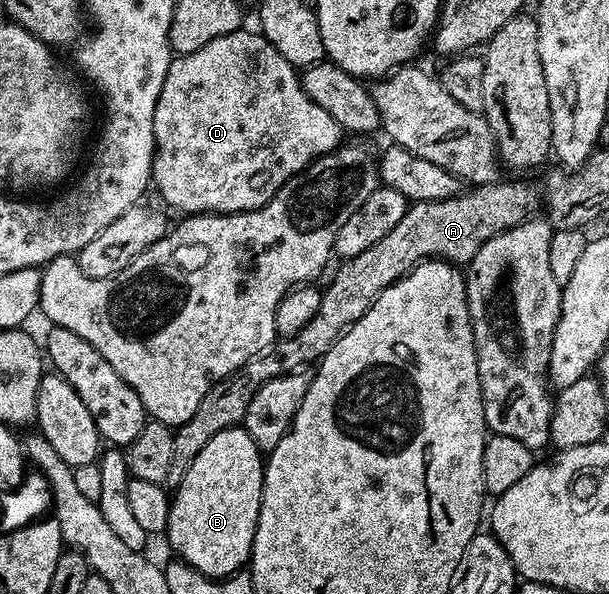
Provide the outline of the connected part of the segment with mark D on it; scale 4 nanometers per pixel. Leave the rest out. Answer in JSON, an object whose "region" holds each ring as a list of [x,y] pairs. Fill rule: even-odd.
{"region":[[[237,29],[231,31],[228,35],[218,37],[214,41],[210,41],[206,45],[202,45],[196,51],[192,51],[189,55],[182,55],[173,58],[172,63],[168,67],[166,73],[166,81],[160,90],[158,97],[158,105],[154,109],[154,137],[156,138],[156,154],[152,160],[152,178],[151,182],[154,187],[160,190],[160,195],[172,207],[184,211],[185,216],[203,215],[211,213],[213,215],[236,215],[240,211],[253,211],[262,205],[266,205],[276,195],[277,189],[294,175],[299,175],[305,169],[312,166],[317,159],[330,152],[337,150],[341,146],[342,128],[338,125],[338,121],[334,121],[334,117],[330,117],[330,113],[326,113],[326,109],[319,107],[302,86],[301,76],[298,74],[297,68],[291,63],[287,63],[282,56],[274,49],[274,45],[270,45],[263,34],[257,33],[255,30],[244,31],[245,29]]]}

